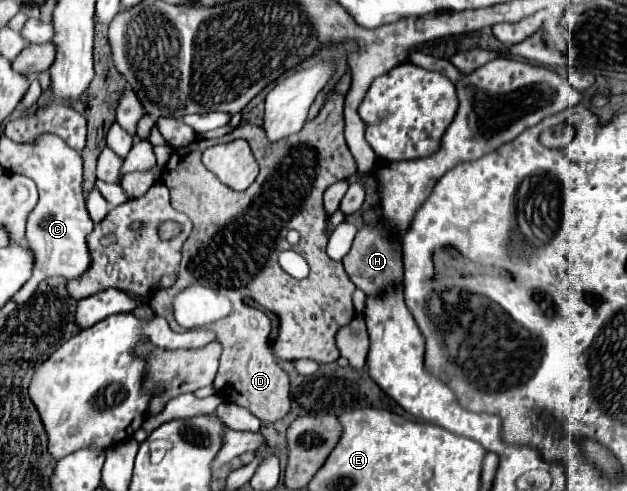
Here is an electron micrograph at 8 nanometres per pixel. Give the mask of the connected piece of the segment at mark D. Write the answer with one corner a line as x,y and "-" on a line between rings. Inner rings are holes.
333,94
299,134
293,134
283,142
269,144
263,128
243,124
223,138
195,140
189,146
173,150
163,168
163,184
167,184
171,192
171,204
175,210
189,216
193,230
183,244
177,282
171,290
157,290
149,306
159,316
167,318
173,330
179,330
173,322
171,302
173,296
189,284
195,282
213,288
231,300
233,312
207,328
215,332
217,342
223,346
213,388
215,394
225,398
225,402
247,408
261,422
277,422
291,408
289,376
277,362
273,362
269,346
271,320
261,308
271,310
279,318
279,336
273,344
277,358
311,358
319,364
335,362
339,358
335,334
339,326
347,324
355,316
351,302
355,284
347,278
343,264
331,260
325,252
329,240
325,226
329,218
323,210
323,192
331,184
345,180
355,172
357,164
343,138
341,94
-
235,138
249,142
261,170
253,186
245,192
235,192
221,184
213,172
203,170
201,162
201,154
207,146
-
289,230
297,230
301,236
295,246
287,242
-
281,250
299,252
309,264
309,276
293,280
277,262

